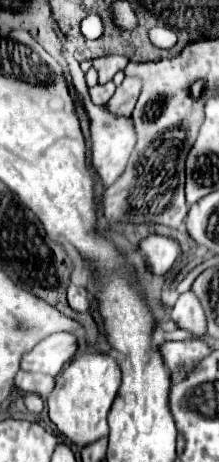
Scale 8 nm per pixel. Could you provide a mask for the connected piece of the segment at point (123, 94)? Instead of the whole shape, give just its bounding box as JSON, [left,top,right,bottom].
[106,77,140,117]

